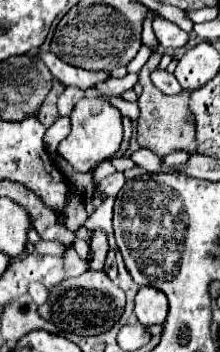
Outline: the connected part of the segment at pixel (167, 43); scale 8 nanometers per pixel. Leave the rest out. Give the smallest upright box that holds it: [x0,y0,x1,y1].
[152,16,188,48]

